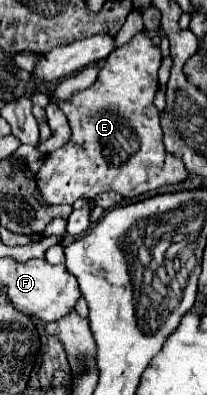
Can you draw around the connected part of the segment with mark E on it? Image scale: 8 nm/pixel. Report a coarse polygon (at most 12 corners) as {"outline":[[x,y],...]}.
{"outline":[[143,32],[49,102],[71,138],[35,174],[49,204],[189,178],[153,106]]}

